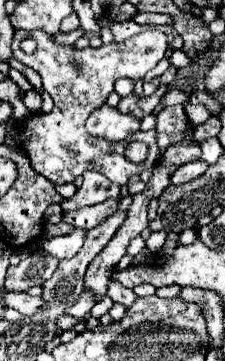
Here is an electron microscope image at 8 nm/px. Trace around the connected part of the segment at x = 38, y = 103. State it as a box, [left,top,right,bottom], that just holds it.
[22,89,42,113]

